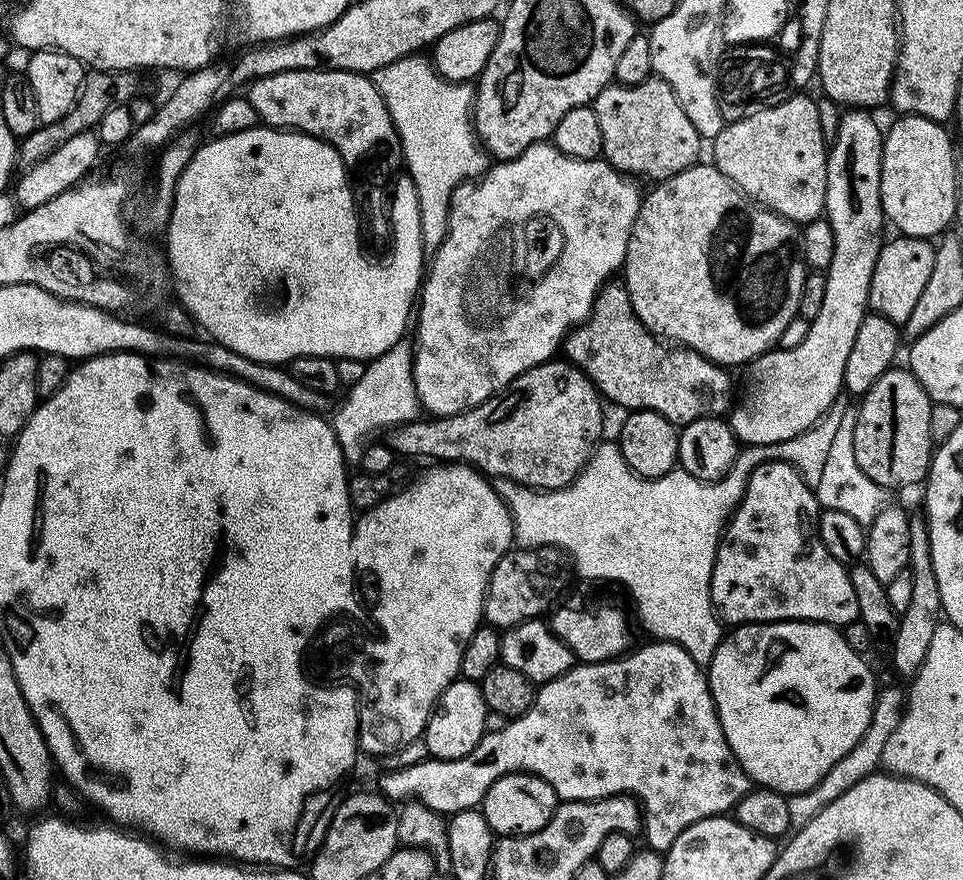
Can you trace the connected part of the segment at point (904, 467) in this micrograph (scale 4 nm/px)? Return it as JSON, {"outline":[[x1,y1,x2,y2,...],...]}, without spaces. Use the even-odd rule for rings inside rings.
{"outline":[[892,366,882,373,867,393,859,401,857,428,854,430,854,457,858,466,874,482,887,490,904,488,907,484,919,485,928,475,928,468,932,464,934,445,930,438,930,410,932,401,926,390,918,382,918,378,907,367]]}

